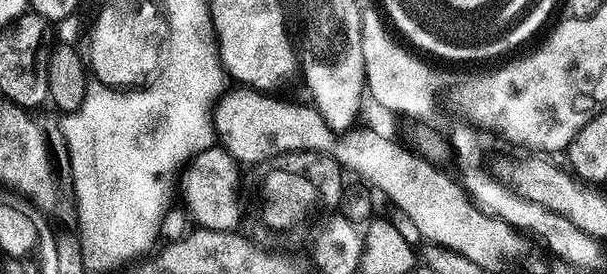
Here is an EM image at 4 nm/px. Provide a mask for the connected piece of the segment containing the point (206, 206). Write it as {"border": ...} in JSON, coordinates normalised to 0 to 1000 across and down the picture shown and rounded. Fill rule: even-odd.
{"border":[[[361,529],[341,536],[333,558],[326,558],[308,584],[306,606],[295,628],[295,639],[298,635],[297,712],[303,723],[300,741],[313,788],[315,810],[325,832],[339,843],[389,843],[394,832],[395,712],[389,701],[395,682],[394,620],[397,624],[397,613],[382,577],[382,562]]]}

